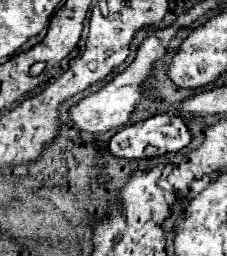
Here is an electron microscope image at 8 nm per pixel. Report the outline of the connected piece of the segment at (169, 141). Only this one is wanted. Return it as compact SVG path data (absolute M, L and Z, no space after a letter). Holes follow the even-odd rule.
M157 114L119 130L111 138L109 150L117 158L153 158L167 152L179 152L189 146L189 142L191 132L177 114ZM147 148L153 148L155 152L147 156Z

